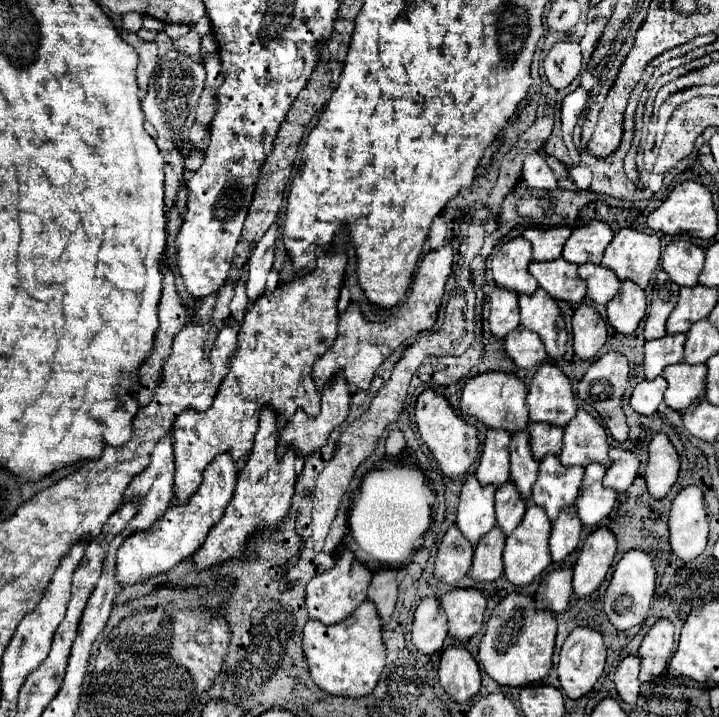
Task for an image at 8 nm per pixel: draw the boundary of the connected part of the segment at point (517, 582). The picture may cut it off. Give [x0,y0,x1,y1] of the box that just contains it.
[504,506,550,586]

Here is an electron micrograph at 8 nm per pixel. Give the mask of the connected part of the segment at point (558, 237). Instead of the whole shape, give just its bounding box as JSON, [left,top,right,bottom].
[522,226,572,262]

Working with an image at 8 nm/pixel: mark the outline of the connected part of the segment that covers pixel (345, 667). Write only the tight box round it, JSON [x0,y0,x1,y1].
[302,600,386,700]

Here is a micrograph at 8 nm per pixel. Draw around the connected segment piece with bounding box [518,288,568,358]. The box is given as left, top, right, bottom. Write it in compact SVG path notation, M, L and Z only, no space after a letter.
M538 288L534 296L520 296L520 324L522 328L536 332L546 346L550 358L562 358L566 350L566 324L556 302Z

